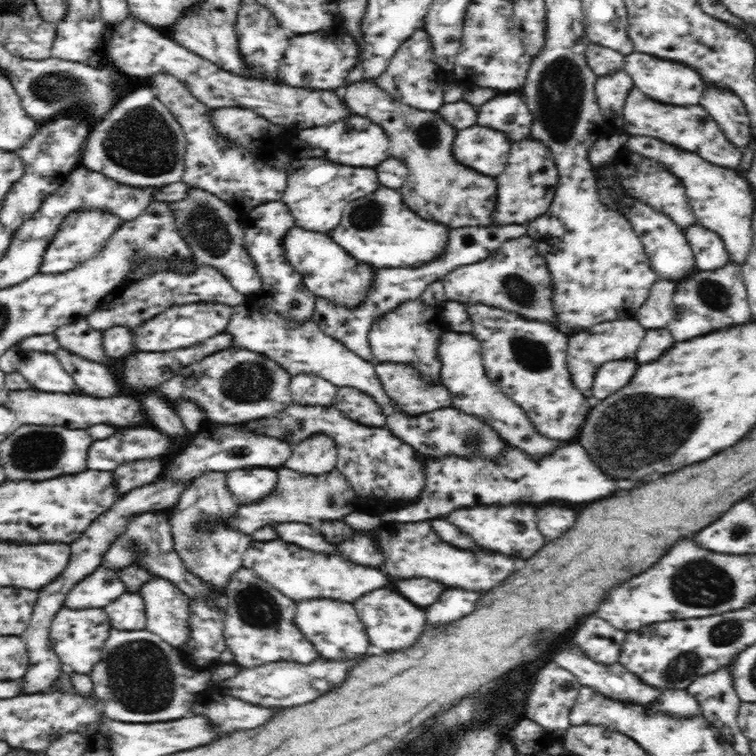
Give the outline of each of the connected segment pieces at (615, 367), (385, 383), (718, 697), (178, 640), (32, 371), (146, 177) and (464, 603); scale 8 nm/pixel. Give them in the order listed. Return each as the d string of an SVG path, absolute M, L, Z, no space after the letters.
M614 360L610 364L604 363L596 372L592 384L592 396L598 400L608 398L610 394L624 388L636 374L638 364L634 360Z
M381 362L375 366L386 395L410 416L452 407L452 393L442 380L428 383L422 373L408 363Z
M728 667L706 674L694 680L687 691L698 702L702 715L716 728L734 728L740 700L734 694L734 686L728 674Z
M160 577L147 580L140 587L140 596L145 604L145 629L180 648L189 637L189 596Z
M30 352L30 356L22 358L18 372L30 382L32 388L42 392L78 392L78 386L72 384L72 376L64 372L60 362L52 354Z
M148 85L135 86L90 128L81 150L80 166L135 188L164 188L182 181L185 169L185 132L174 115Z
M462 588L444 590L442 596L438 598L438 602L434 602L432 606L426 608L428 624L430 626L446 626L450 622L456 622L456 620L468 616L474 610L478 598L480 598L478 594L464 592Z

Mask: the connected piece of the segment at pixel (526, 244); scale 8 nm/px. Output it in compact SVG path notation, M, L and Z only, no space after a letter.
M527 234L507 240L502 246L481 262L458 267L441 279L447 300L458 303L480 303L508 312L518 313L529 320L550 323L556 327L552 299L550 271L546 262L538 255L535 240Z

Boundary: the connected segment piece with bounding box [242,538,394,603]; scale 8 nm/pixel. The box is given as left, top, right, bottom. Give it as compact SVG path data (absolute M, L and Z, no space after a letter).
M279 538L266 542L252 539L250 548L242 556L242 567L252 569L260 579L270 583L296 603L316 597L350 603L362 598L364 594L368 594L372 590L394 584L394 580L390 580L390 576L382 574L376 568L366 568L360 564L342 560L340 556L328 556L322 552L306 550Z

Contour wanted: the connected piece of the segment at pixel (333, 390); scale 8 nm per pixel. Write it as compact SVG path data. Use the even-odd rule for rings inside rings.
M298 373L290 379L292 402L300 405L334 405L338 387L318 375Z

